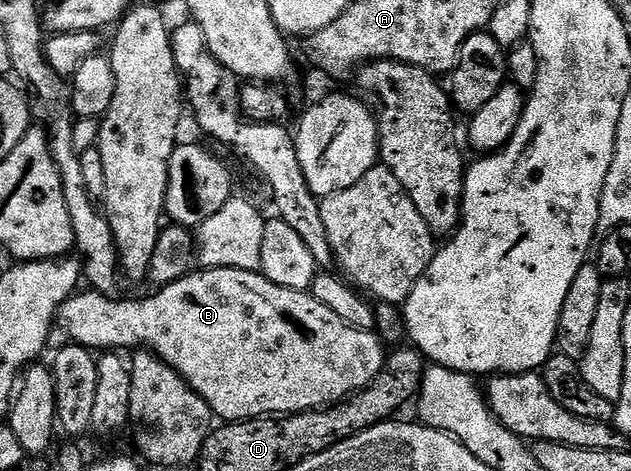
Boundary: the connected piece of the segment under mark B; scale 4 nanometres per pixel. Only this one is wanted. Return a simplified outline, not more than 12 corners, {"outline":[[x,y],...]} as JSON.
{"outline":[[205,268],[58,328],[143,346],[224,422],[327,410],[385,341],[311,291]]}

